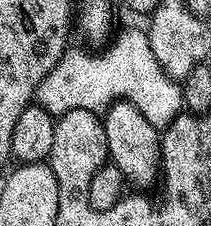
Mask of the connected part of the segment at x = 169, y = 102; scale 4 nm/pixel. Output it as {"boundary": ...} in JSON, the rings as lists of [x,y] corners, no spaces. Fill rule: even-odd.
{"boundary":[[[145,30],[122,31],[118,35],[118,40],[112,43],[109,44],[110,52],[103,59],[89,59],[82,51],[67,49],[60,57],[60,61],[56,61],[56,65],[36,88],[37,106],[44,108],[49,115],[57,117],[72,109],[88,109],[95,113],[102,113],[116,101],[125,101],[140,109],[140,113],[144,113],[144,117],[148,117],[148,121],[154,127],[159,129],[169,127],[175,117],[183,114],[182,88],[164,73],[162,66],[156,61],[149,34]]]}

